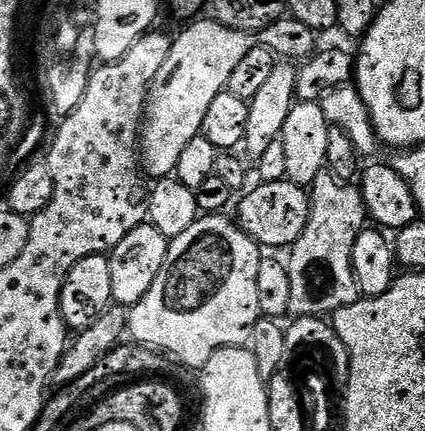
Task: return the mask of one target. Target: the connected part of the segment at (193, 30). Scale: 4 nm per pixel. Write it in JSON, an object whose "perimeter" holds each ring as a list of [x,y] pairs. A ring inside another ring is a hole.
{"perimeter":[[[202,17],[190,24],[179,36],[173,38],[171,51],[162,63],[162,68],[148,89],[147,103],[144,109],[144,119],[141,122],[141,146],[140,154],[141,172],[147,178],[157,181],[164,177],[173,176],[176,171],[179,156],[183,148],[190,143],[191,139],[201,134],[204,117],[210,104],[217,95],[222,93],[228,86],[230,75],[237,69],[239,63],[246,59],[250,51],[259,47],[271,50],[279,58],[286,61],[304,61],[315,52],[317,48],[317,36],[312,29],[304,23],[299,23],[291,17],[283,17],[270,24],[265,29],[255,33],[247,33],[243,29],[226,27],[220,21],[212,17]]]}

